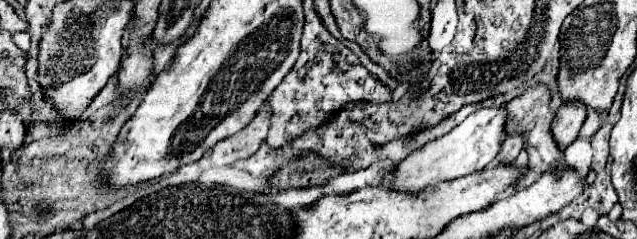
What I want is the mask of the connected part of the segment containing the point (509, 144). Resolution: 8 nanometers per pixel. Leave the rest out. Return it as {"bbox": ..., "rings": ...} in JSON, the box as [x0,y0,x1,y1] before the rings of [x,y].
{"bbox":[499,132,523,162],"rings":[[[519,132],[515,134],[509,134],[501,146],[501,152],[499,152],[499,160],[505,160],[505,162],[513,162],[517,158],[517,154],[521,152],[523,148],[523,136]]]}

